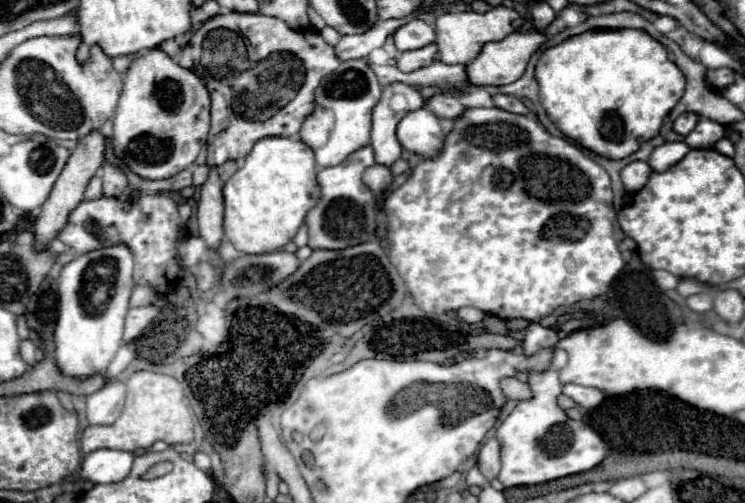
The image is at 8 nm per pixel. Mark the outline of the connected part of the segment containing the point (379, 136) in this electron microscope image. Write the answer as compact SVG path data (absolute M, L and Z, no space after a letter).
M390 83L382 89L382 97L372 111L372 133L370 145L376 155L376 163L392 165L402 151L402 145L396 137L398 121L414 111L424 107L422 95L404 83Z

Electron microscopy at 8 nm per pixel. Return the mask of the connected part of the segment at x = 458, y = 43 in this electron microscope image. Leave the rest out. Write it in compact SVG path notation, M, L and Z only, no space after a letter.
M492 7L486 13L476 13L476 11L462 11L462 13L444 13L436 19L436 45L440 51L440 61L454 65L454 63L464 63L468 65L478 57L482 47L490 41L502 41L506 35L514 31L512 21L516 21L520 15L516 9L508 7Z

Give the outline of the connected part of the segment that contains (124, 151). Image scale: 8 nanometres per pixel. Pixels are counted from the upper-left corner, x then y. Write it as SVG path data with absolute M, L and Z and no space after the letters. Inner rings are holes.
M156 47L144 51L144 55L140 55L140 57L130 65L130 69L128 69L126 75L124 75L124 91L122 91L122 97L120 97L120 101L118 101L118 109L116 109L116 117L114 117L114 135L112 135L112 141L114 141L114 149L116 149L116 153L120 155L120 159L122 159L134 173L138 173L138 175L142 175L142 177L146 177L146 179L168 179L168 177L174 177L176 173L180 173L182 169L190 167L190 165L196 161L196 157L198 157L202 145L206 143L208 131L210 131L210 93L208 93L208 89L206 89L202 77L196 75L194 71L190 71L190 69L180 67L176 61L172 61L172 57L168 57L164 51L160 51L160 49L156 49ZM150 135L156 137L156 139L168 139L168 141L172 141L174 147L162 147L160 141L156 141L156 139L150 141Z

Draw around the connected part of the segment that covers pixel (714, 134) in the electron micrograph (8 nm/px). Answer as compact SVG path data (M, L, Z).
M702 117L694 127L694 131L686 137L686 143L692 149L706 149L706 147L712 147L722 137L724 137L724 125L718 125L716 121Z

